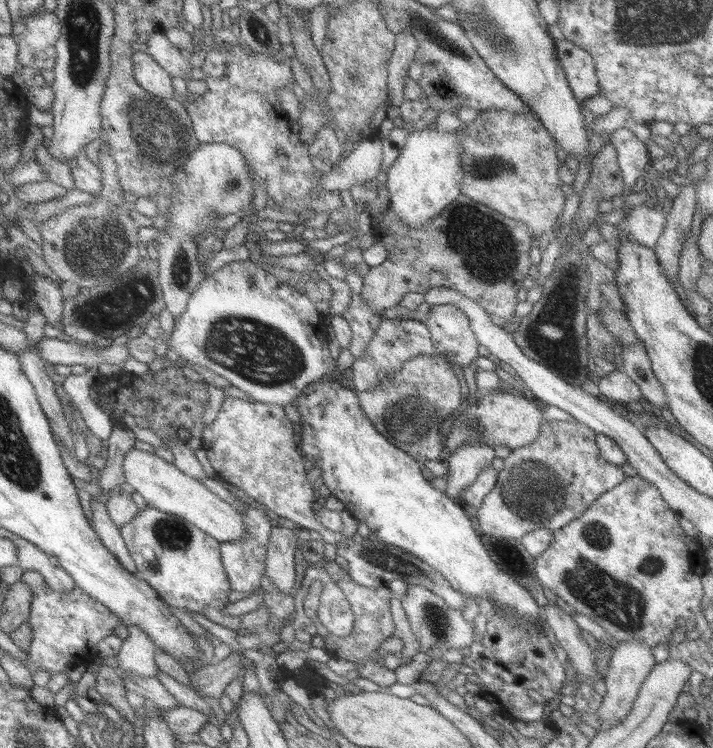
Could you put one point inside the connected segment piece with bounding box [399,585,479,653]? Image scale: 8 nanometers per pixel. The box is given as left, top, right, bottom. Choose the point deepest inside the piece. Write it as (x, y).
(433, 624)

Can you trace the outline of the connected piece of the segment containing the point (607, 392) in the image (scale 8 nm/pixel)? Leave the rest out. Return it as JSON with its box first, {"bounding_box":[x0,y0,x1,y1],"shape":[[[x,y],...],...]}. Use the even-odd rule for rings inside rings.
{"bounding_box":[597,370,642,405],"shape":[[[615,370],[601,377],[597,383],[599,398],[619,405],[636,402],[642,396],[638,386],[623,372]]]}

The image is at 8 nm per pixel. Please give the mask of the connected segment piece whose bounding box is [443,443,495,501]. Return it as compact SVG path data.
M460 443L451 455L443 456L447 468L445 495L459 500L461 489L471 485L479 471L491 465L493 457L492 446L487 443Z

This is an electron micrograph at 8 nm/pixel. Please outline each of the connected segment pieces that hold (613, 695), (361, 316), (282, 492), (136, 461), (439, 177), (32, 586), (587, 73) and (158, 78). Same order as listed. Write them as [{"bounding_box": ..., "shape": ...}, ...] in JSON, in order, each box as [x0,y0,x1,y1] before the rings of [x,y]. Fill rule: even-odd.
[{"bounding_box":[594,640,655,730],"shape":[[[635,640],[617,643],[610,650],[604,678],[601,681],[601,684],[605,686],[605,695],[601,697],[601,703],[597,710],[594,711],[595,716],[599,718],[599,730],[607,730],[611,726],[619,724],[619,720],[623,720],[629,712],[643,680],[648,676],[651,668],[655,666],[650,650],[649,646],[639,644]]]},{"bounding_box":[342,293,381,358],"shape":[[[352,293],[351,301],[347,303],[347,309],[342,316],[349,326],[350,339],[347,350],[353,358],[361,358],[362,351],[365,350],[367,342],[373,332],[380,326],[381,318],[377,317],[365,301],[357,293]]]},{"bounding_box":[201,397,344,545],"shape":[[[226,397],[215,418],[202,426],[201,449],[213,467],[215,477],[239,488],[279,518],[291,521],[302,530],[315,531],[325,544],[337,545],[344,538],[341,532],[326,530],[311,511],[313,490],[305,478],[305,461],[295,444],[297,424],[291,422],[281,406]]]},{"bounding_box":[121,449,245,544],"shape":[[[131,449],[125,452],[121,462],[123,480],[146,502],[147,507],[158,512],[177,516],[211,536],[217,544],[239,541],[245,533],[244,521],[235,509],[215,494],[209,492],[203,483],[185,476],[175,466],[157,457],[153,453]]]},{"bounding_box":[384,129,462,228],"shape":[[[430,129],[411,132],[397,158],[386,170],[384,188],[391,212],[408,228],[419,228],[425,220],[437,216],[460,196],[462,170],[459,166],[459,142],[455,132]]]},{"bounding_box":[18,571,120,675],"shape":[[[23,571],[18,582],[30,591],[26,622],[31,628],[31,641],[22,650],[25,654],[24,666],[30,674],[43,671],[55,675],[87,663],[96,657],[97,642],[104,636],[109,636],[120,624],[117,616],[84,594],[77,586],[58,594],[44,586],[41,575],[32,571]]]},{"bounding_box":[553,40,598,103],"shape":[[[554,40],[553,42],[554,54],[573,97],[580,103],[591,96],[597,96],[598,85],[590,55],[571,42],[565,40]]]},{"bounding_box":[131,52,176,99],"shape":[[[134,52],[131,56],[132,78],[137,87],[157,99],[175,98],[176,94],[169,77],[145,52]]]}]

